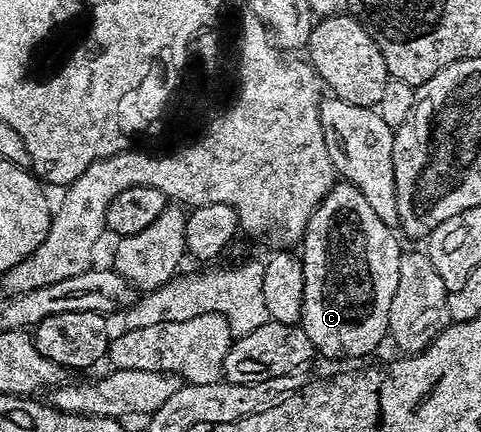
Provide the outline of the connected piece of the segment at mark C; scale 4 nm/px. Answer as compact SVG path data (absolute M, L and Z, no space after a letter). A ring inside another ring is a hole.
M334 182L332 191L311 217L305 238L299 244L305 278L299 325L307 337L311 337L318 356L357 359L386 342L391 301L399 285L399 261L403 254L400 241L394 228L379 221L379 213L371 209L371 201L367 201L355 185Z

